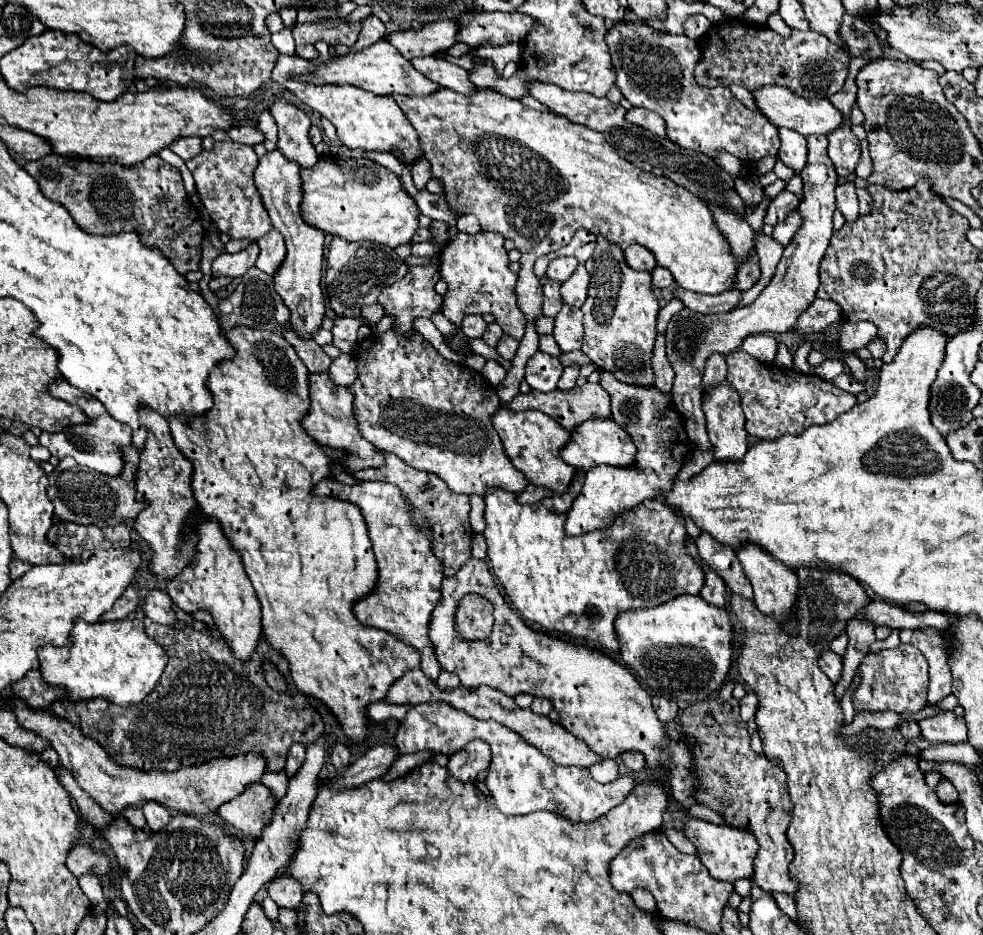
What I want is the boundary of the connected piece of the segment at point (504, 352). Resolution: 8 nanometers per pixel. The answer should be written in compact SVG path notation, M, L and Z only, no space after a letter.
M502 336L500 338L500 342L498 342L498 346L496 346L496 352L504 358L504 360L512 360L514 358L514 354L516 354L516 350L518 350L518 340L514 340L514 338L510 338L510 336Z

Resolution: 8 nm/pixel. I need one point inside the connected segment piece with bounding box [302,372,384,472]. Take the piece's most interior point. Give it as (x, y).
(331, 420)

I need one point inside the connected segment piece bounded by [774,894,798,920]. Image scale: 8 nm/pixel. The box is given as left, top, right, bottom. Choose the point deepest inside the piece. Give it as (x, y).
(786, 903)

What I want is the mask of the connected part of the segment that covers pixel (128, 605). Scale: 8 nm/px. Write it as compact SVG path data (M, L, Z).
M134 586L134 588L128 588L122 598L118 598L112 606L110 612L102 614L102 622L110 622L110 620L122 620L126 618L130 612L136 610L136 592L140 590L140 586Z

